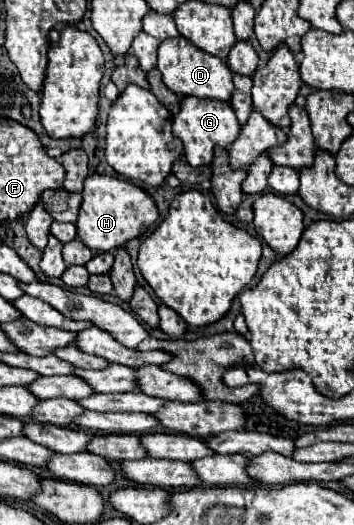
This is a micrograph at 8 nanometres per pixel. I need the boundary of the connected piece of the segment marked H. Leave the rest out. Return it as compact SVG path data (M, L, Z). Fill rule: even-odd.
M94 174L84 180L82 206L78 214L78 238L94 252L110 252L126 242L142 236L156 220L158 208L154 200L128 180L120 180L106 174Z

